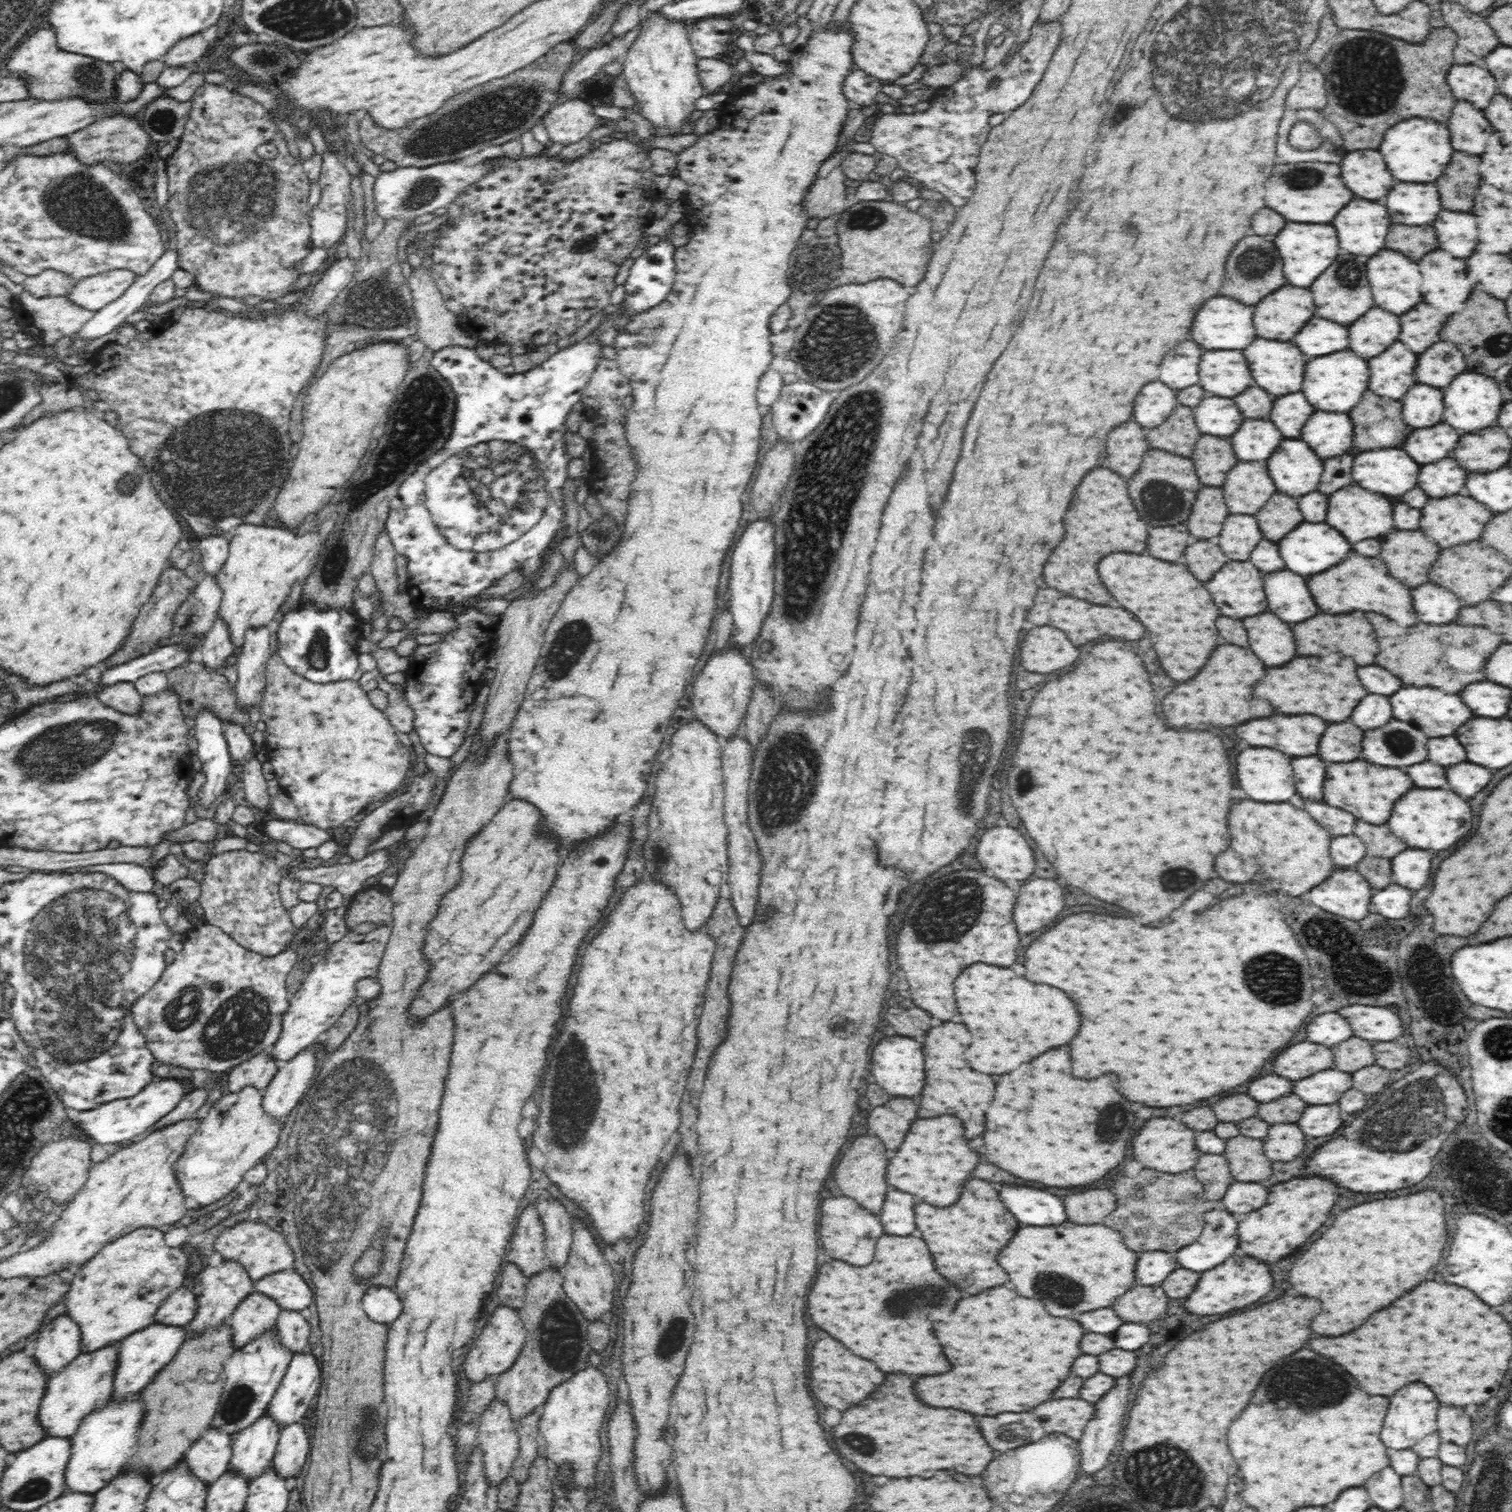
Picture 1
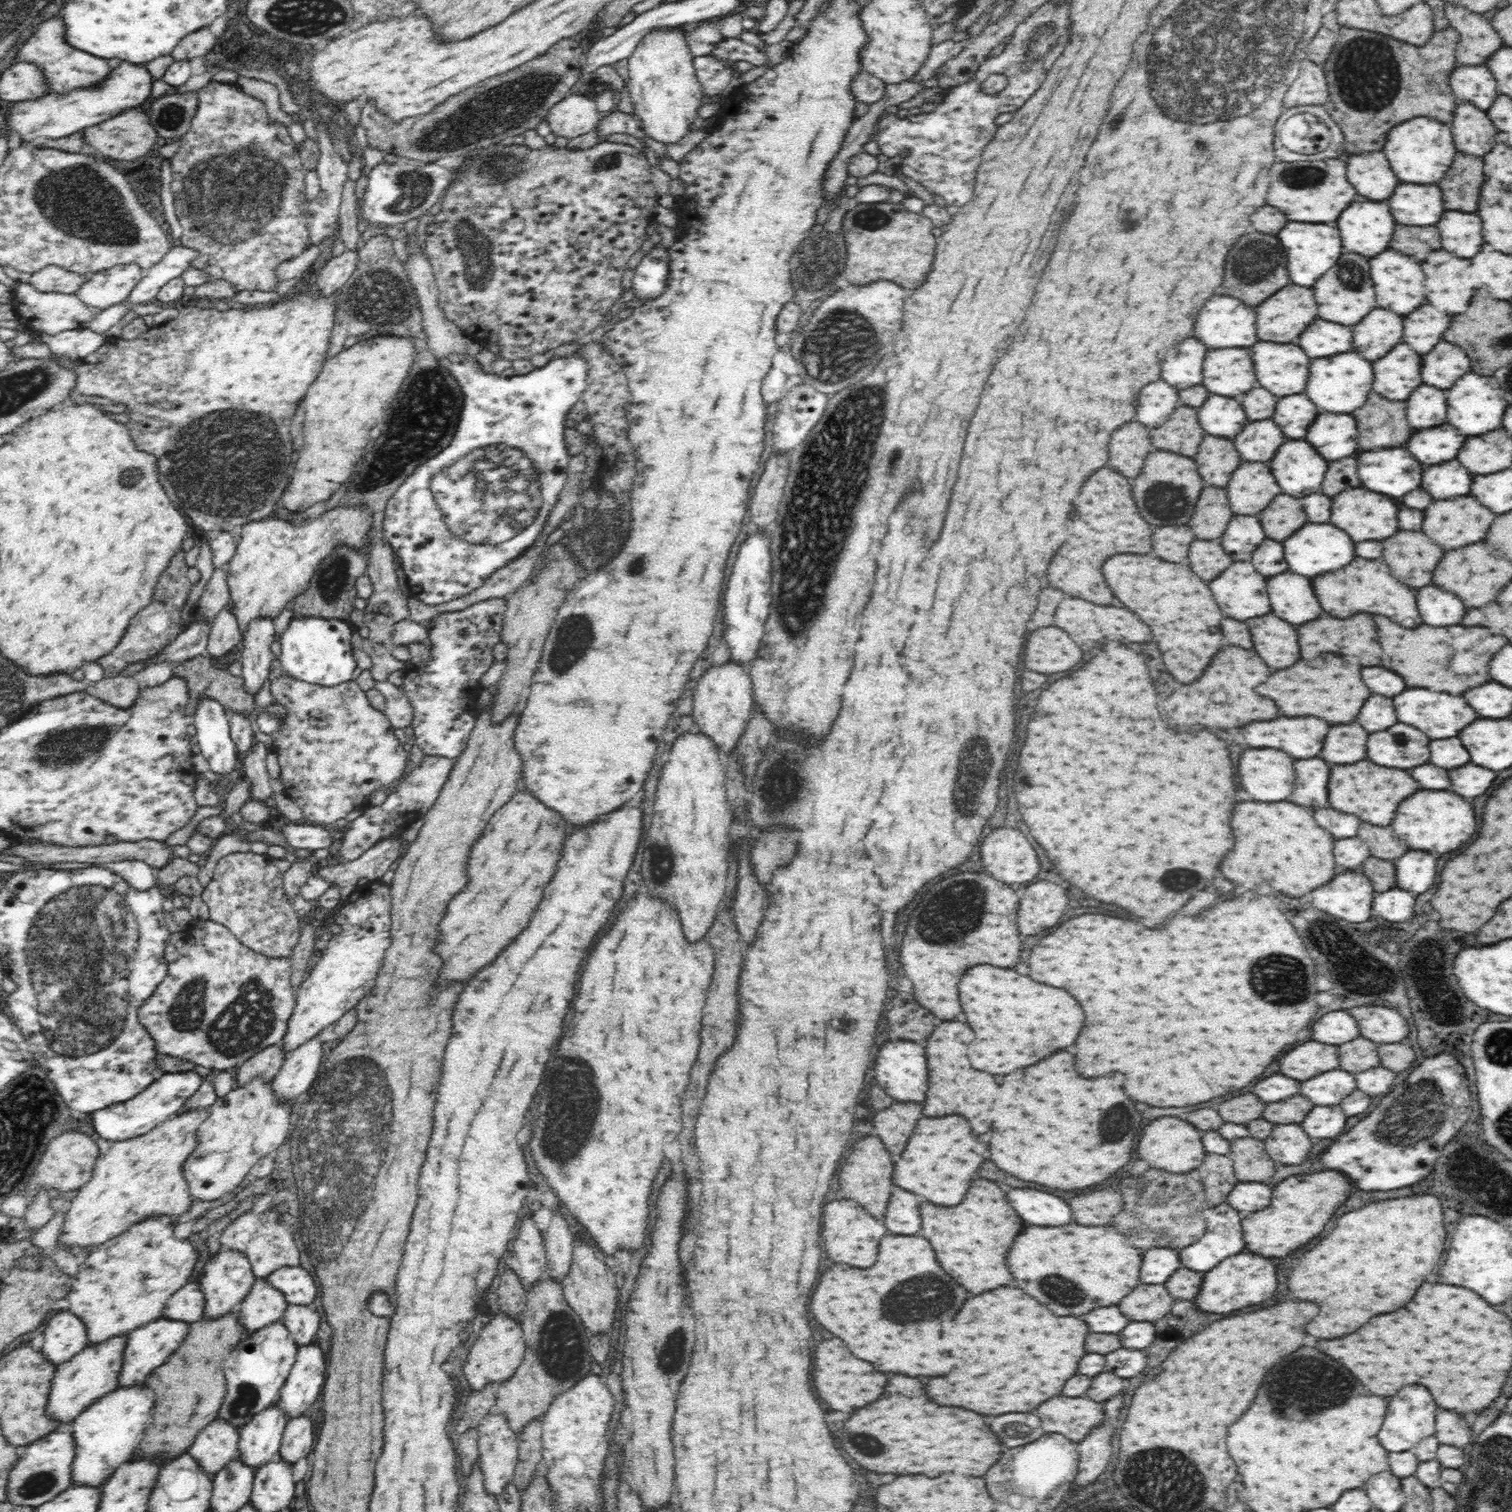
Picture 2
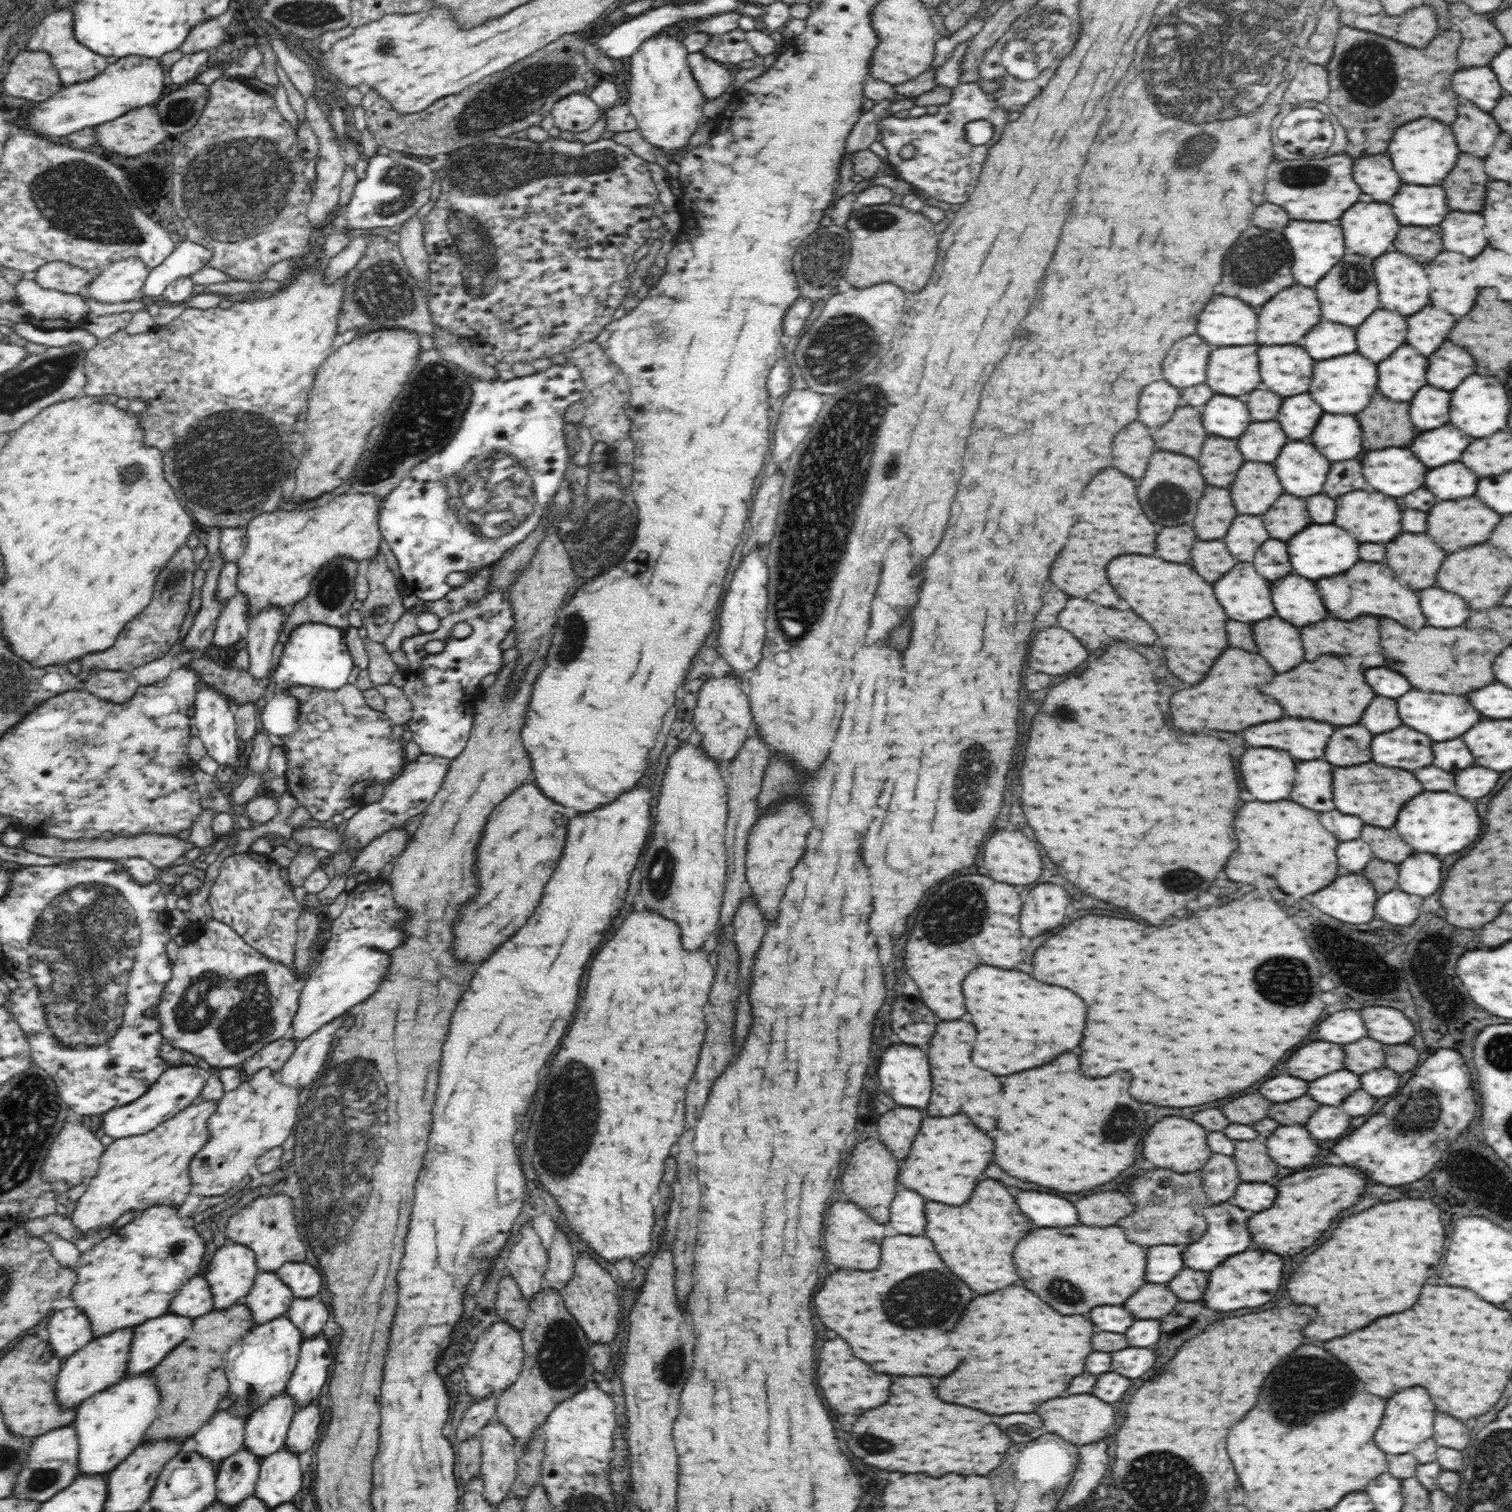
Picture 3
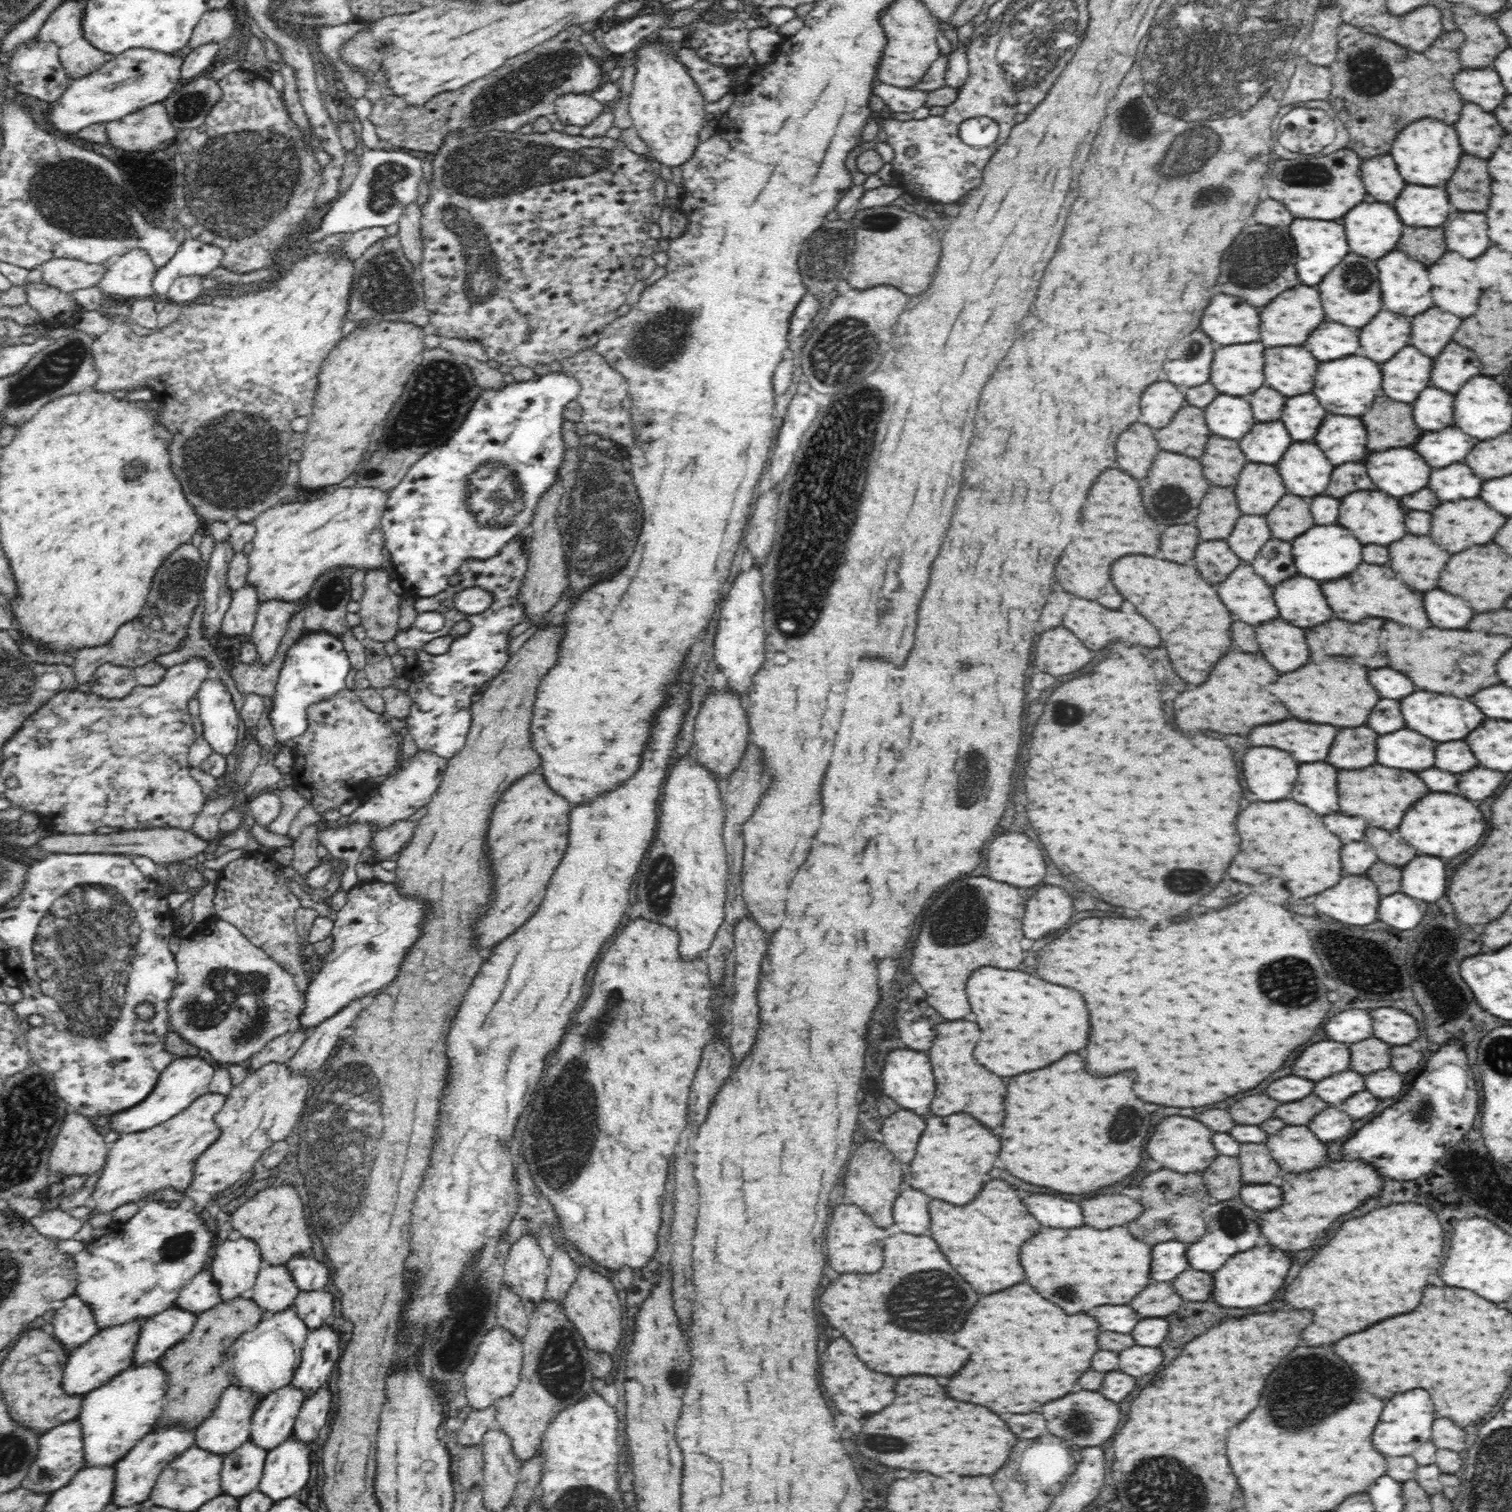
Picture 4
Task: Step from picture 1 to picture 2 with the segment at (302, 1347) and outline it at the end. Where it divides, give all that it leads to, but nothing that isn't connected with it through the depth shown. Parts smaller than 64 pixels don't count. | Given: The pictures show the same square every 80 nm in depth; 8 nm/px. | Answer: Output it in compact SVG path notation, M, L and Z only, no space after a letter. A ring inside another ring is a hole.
M290 1304L286 1307L281 1320L288 1329L292 1340L300 1347L314 1342L320 1326L320 1313L313 1304Z

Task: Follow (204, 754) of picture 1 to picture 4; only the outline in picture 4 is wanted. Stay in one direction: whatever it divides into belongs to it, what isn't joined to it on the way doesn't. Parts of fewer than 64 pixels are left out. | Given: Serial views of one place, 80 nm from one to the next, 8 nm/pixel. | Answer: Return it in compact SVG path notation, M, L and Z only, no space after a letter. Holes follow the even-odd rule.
M221 680L205 681L196 695L200 703L202 737L214 753L228 756L234 752L238 742L239 713L236 712L232 696Z

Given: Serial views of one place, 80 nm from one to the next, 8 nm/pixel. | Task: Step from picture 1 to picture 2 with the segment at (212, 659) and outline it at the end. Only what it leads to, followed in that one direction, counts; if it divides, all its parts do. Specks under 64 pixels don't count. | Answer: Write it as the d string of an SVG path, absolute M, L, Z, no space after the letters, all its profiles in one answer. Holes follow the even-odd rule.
M229 604L218 612L211 624L207 642L211 658L220 658L228 654L238 642L243 640L244 633L238 628L236 617L231 613Z

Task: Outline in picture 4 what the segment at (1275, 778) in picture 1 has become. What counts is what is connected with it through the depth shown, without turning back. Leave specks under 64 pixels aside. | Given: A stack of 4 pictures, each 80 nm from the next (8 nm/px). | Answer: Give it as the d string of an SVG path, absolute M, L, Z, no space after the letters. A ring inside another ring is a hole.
M1250 748L1242 758L1242 774L1258 800L1284 800L1298 778L1298 762L1278 748Z

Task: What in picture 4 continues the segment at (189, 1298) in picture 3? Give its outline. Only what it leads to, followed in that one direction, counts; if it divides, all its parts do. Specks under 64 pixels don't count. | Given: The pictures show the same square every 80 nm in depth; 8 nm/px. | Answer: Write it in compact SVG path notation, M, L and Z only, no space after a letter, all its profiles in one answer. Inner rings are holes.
M203 1269L180 1290L175 1306L199 1315L220 1302L220 1287L214 1282L211 1270Z

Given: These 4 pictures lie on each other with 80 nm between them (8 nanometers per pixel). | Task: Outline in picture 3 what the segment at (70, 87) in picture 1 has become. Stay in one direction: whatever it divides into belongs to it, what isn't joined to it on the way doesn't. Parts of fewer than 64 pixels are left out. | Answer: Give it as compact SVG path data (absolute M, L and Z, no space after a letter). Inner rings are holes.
M51 9L42 19L41 23L33 29L25 48L27 50L43 50L51 56L53 67L57 70L57 76L60 77L61 84L70 85L78 82L92 80L106 70L105 56L92 52L83 44L80 44L74 36L72 26L71 9Z

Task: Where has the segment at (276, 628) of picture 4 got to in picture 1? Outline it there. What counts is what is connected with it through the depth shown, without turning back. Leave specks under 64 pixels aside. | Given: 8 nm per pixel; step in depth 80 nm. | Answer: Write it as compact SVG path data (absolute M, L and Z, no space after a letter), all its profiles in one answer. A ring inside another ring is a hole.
M266 626L250 628L237 652L238 680L235 683L238 707L246 709L260 705L265 692L266 668L270 651L270 632Z

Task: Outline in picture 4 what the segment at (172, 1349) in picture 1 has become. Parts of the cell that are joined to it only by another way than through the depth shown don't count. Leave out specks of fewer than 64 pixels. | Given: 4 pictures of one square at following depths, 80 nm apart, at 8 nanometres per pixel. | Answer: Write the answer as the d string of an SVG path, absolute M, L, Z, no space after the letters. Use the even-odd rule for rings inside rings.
M170 1307L158 1316L143 1320L136 1343L133 1364L156 1362L166 1350L178 1344L192 1330L197 1315L183 1308Z

